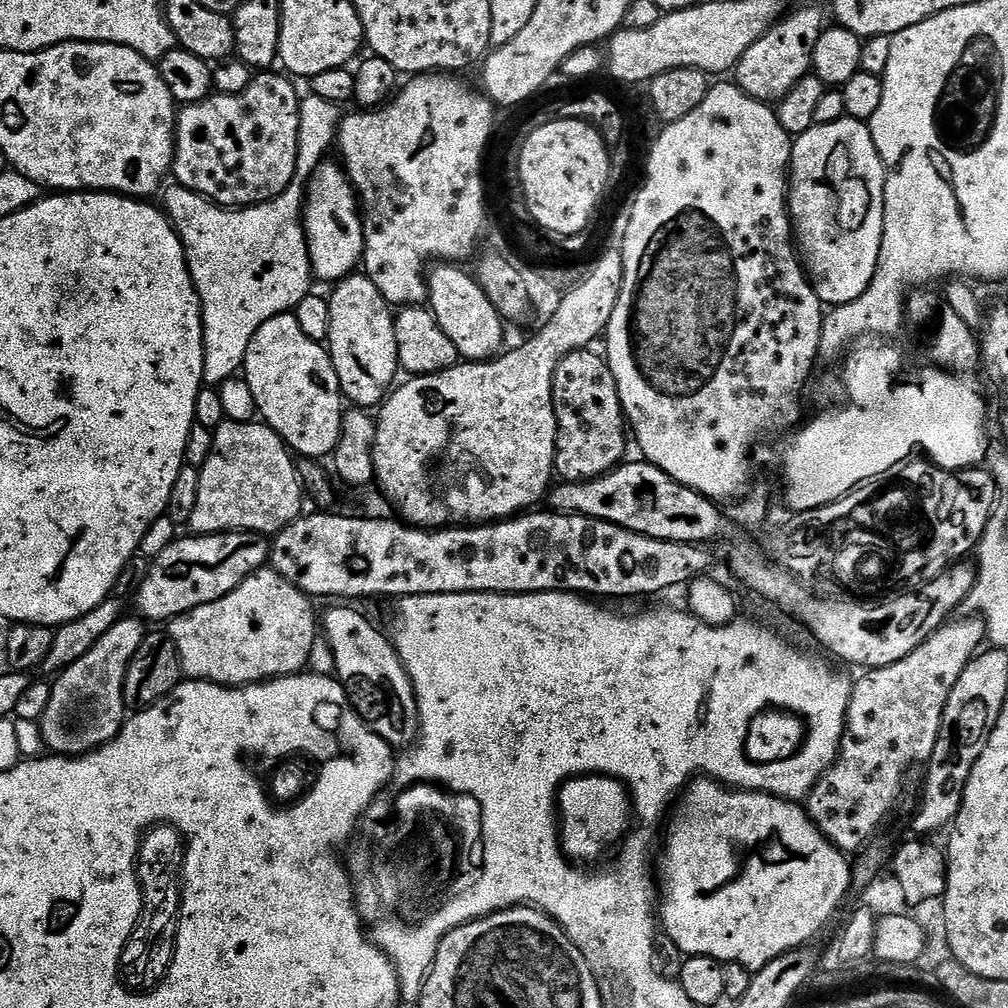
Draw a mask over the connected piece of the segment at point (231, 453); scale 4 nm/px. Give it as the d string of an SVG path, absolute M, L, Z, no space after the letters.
M225 419L214 429L212 453L199 469L198 503L187 527L195 535L211 536L222 532L275 534L290 526L300 519L300 507L306 504L304 485L292 459L284 439L267 424Z

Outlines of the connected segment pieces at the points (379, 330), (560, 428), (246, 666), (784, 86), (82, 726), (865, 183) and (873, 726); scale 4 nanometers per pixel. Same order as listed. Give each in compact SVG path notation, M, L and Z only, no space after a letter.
M363 274L347 276L333 288L336 289L332 296L327 297L330 306L330 334L326 341L328 355L332 357L332 365L338 374L340 391L345 401L349 405L372 410L389 395L390 389L397 383L396 372L401 371L394 308L386 302L386 298L382 298L378 286L374 286L374 282L370 282L370 278Z
M581 350L571 352L569 356L562 358L554 374L552 401L556 415L555 475L561 481L593 480L620 467L625 459L624 451L627 450L628 444L630 448L630 436L626 431L624 407L618 394L618 382L614 382L614 374L603 355L595 356L592 350Z
M271 566L259 568L253 576L247 576L237 588L230 590L230 594L171 621L170 638L180 655L183 675L190 680L209 680L211 684L239 688L303 673L308 667L311 648L318 641L318 612L316 616L312 604L305 592L286 582Z
M800 8L797 12L791 12L789 11L783 18L777 20L768 29L767 34L758 38L758 42L754 42L754 46L750 46L750 50L746 50L746 54L742 54L742 58L736 63L734 83L746 94L750 94L750 98L765 102L778 102L803 76L809 75L812 66L812 51L822 31L820 12L816 8Z
M135 619L120 620L113 628L105 627L94 647L55 677L50 706L46 706L46 714L42 714L38 722L49 753L82 756L108 744L120 732L120 726L126 719L126 670L146 635L145 621Z
M845 118L817 124L795 137L786 195L794 244L821 305L839 306L862 298L876 276L884 233L884 163L874 146L871 127L863 120Z
M956 619L941 624L937 632L926 638L918 650L906 654L906 658L890 666L865 671L861 675L864 677L852 684L852 697L848 703L848 718L844 721L840 751L836 753L834 763L820 775L820 781L806 797L806 811L816 829L845 854L859 853L873 843L872 835L895 810L904 792L904 775L915 764L923 765L932 756L950 690L954 690L962 670L981 651L986 640L983 619Z

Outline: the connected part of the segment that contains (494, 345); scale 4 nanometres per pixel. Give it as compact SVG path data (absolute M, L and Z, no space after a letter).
M440 262L427 273L427 303L442 334L446 334L450 342L454 342L465 361L491 360L505 347L503 344L506 322L500 317L498 310L494 310L490 298L486 298L484 288L477 282L475 275L471 271L463 272L460 268L463 267L452 262Z

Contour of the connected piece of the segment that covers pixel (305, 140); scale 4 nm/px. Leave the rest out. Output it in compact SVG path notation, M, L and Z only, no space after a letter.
M308 94L300 101L300 121L298 122L298 158L296 176L290 187L278 198L249 208L221 208L197 192L183 188L172 182L163 189L162 211L176 228L184 247L184 257L188 263L188 273L196 284L200 309L203 314L203 376L210 386L219 386L235 377L244 365L246 350L254 334L270 318L291 313L313 291L314 277L312 263L308 258L308 243L304 233L304 197L306 181L312 171L325 159L324 151L333 147L342 118L341 109L324 98Z

